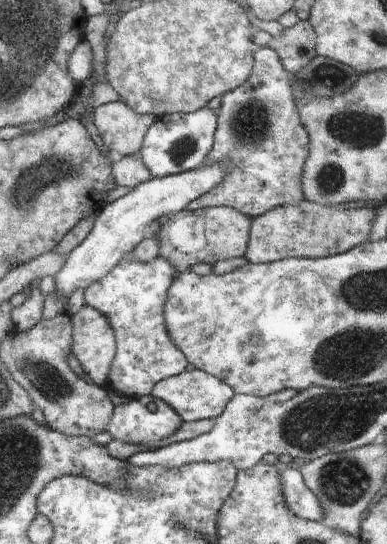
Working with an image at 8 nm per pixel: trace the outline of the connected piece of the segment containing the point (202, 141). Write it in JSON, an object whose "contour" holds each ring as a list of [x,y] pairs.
{"contour":[[[208,106],[193,113],[174,113],[165,118],[156,118],[146,131],[143,147],[138,154],[154,178],[199,169],[205,166],[208,153],[212,150],[217,124],[217,114]]]}

